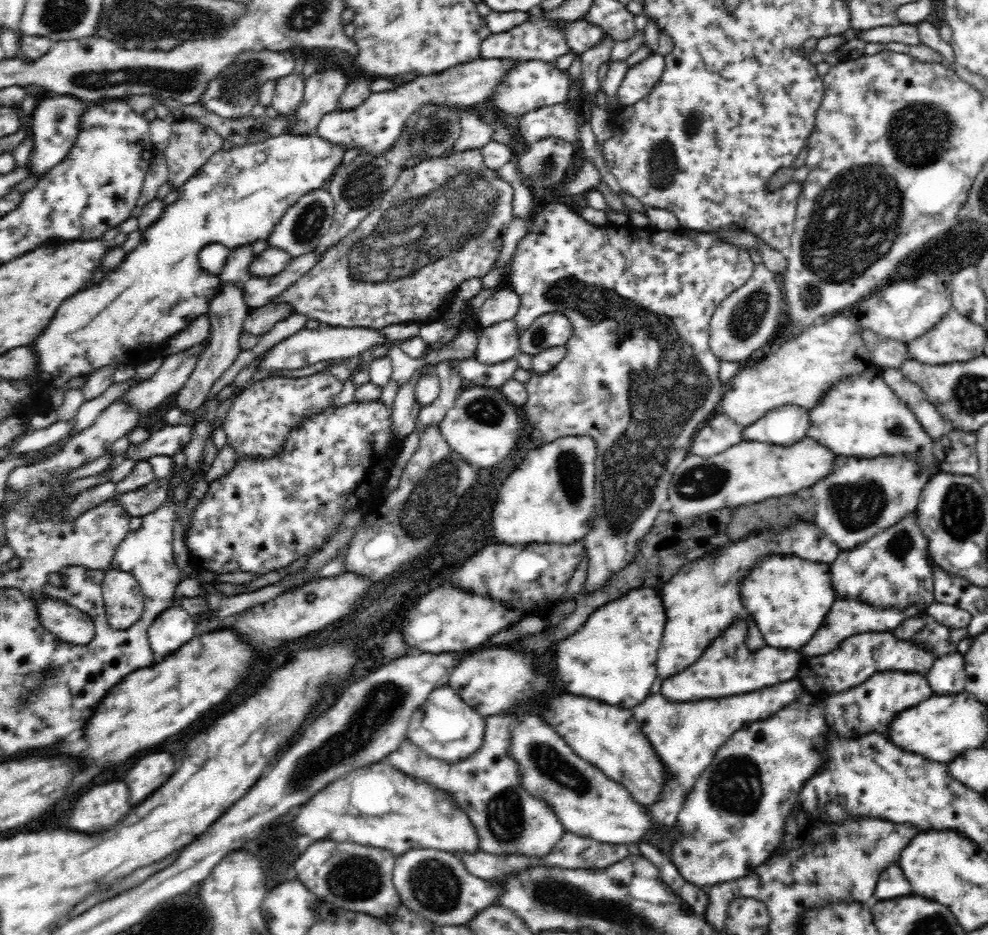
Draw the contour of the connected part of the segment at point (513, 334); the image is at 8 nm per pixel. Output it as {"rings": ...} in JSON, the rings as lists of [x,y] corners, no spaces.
{"rings":[[[513,318],[479,330],[476,361],[488,365],[498,364],[518,352],[520,332],[516,329]]]}

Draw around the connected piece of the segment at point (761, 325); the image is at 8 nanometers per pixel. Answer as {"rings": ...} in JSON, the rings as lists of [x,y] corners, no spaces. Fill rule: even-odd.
{"rings":[[[762,263],[755,265],[754,274],[746,284],[730,293],[718,304],[711,318],[710,350],[722,361],[732,362],[752,356],[754,350],[770,342],[778,334],[778,314],[783,302],[782,284],[776,281],[776,273],[770,272]]]}

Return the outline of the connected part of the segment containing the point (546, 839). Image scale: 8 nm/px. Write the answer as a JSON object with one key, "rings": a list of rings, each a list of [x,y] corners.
{"rings":[[[508,712],[485,717],[482,746],[476,752],[472,752],[470,756],[454,760],[452,763],[427,755],[420,747],[412,744],[408,738],[398,750],[391,752],[386,760],[402,773],[406,773],[408,777],[414,777],[416,782],[422,781],[444,791],[444,793],[450,793],[450,799],[456,803],[456,807],[466,812],[470,823],[476,829],[478,850],[495,856],[524,856],[525,858],[542,860],[548,856],[554,845],[562,838],[565,830],[554,811],[540,799],[532,797],[520,785],[518,763],[512,757],[508,757],[508,746],[510,746],[510,738],[512,738],[510,726],[514,724],[514,720],[516,720],[516,716],[508,714]]]}

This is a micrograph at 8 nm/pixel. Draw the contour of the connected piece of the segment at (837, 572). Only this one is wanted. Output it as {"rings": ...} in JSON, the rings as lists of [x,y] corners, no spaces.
{"rings":[[[908,514],[894,527],[878,532],[860,546],[842,551],[830,563],[830,583],[835,599],[852,599],[868,603],[878,609],[905,611],[918,605],[926,610],[935,602],[932,569],[928,558],[928,539],[917,526],[917,514]]]}

